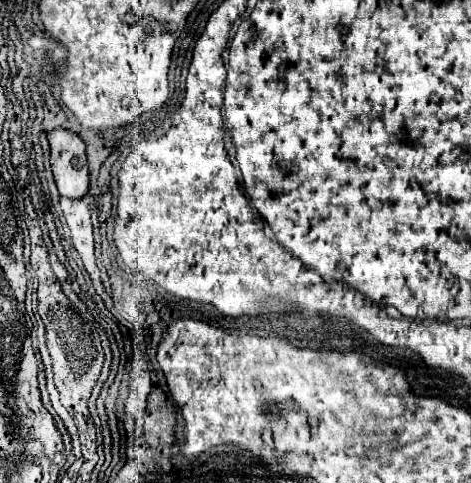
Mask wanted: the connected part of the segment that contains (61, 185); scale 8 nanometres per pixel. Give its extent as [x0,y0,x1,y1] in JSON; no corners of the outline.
[47,128,89,198]

